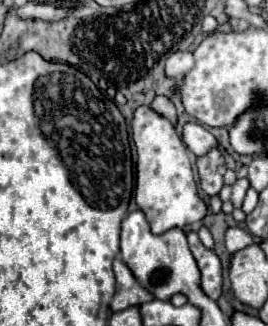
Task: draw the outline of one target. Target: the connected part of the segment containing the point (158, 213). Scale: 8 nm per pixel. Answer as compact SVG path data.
M139 106L133 118L133 142L137 146L137 186L135 202L147 216L153 234L163 234L171 228L185 228L201 220L207 212L205 202L199 198L193 178L187 146L181 142L173 124L149 106Z

